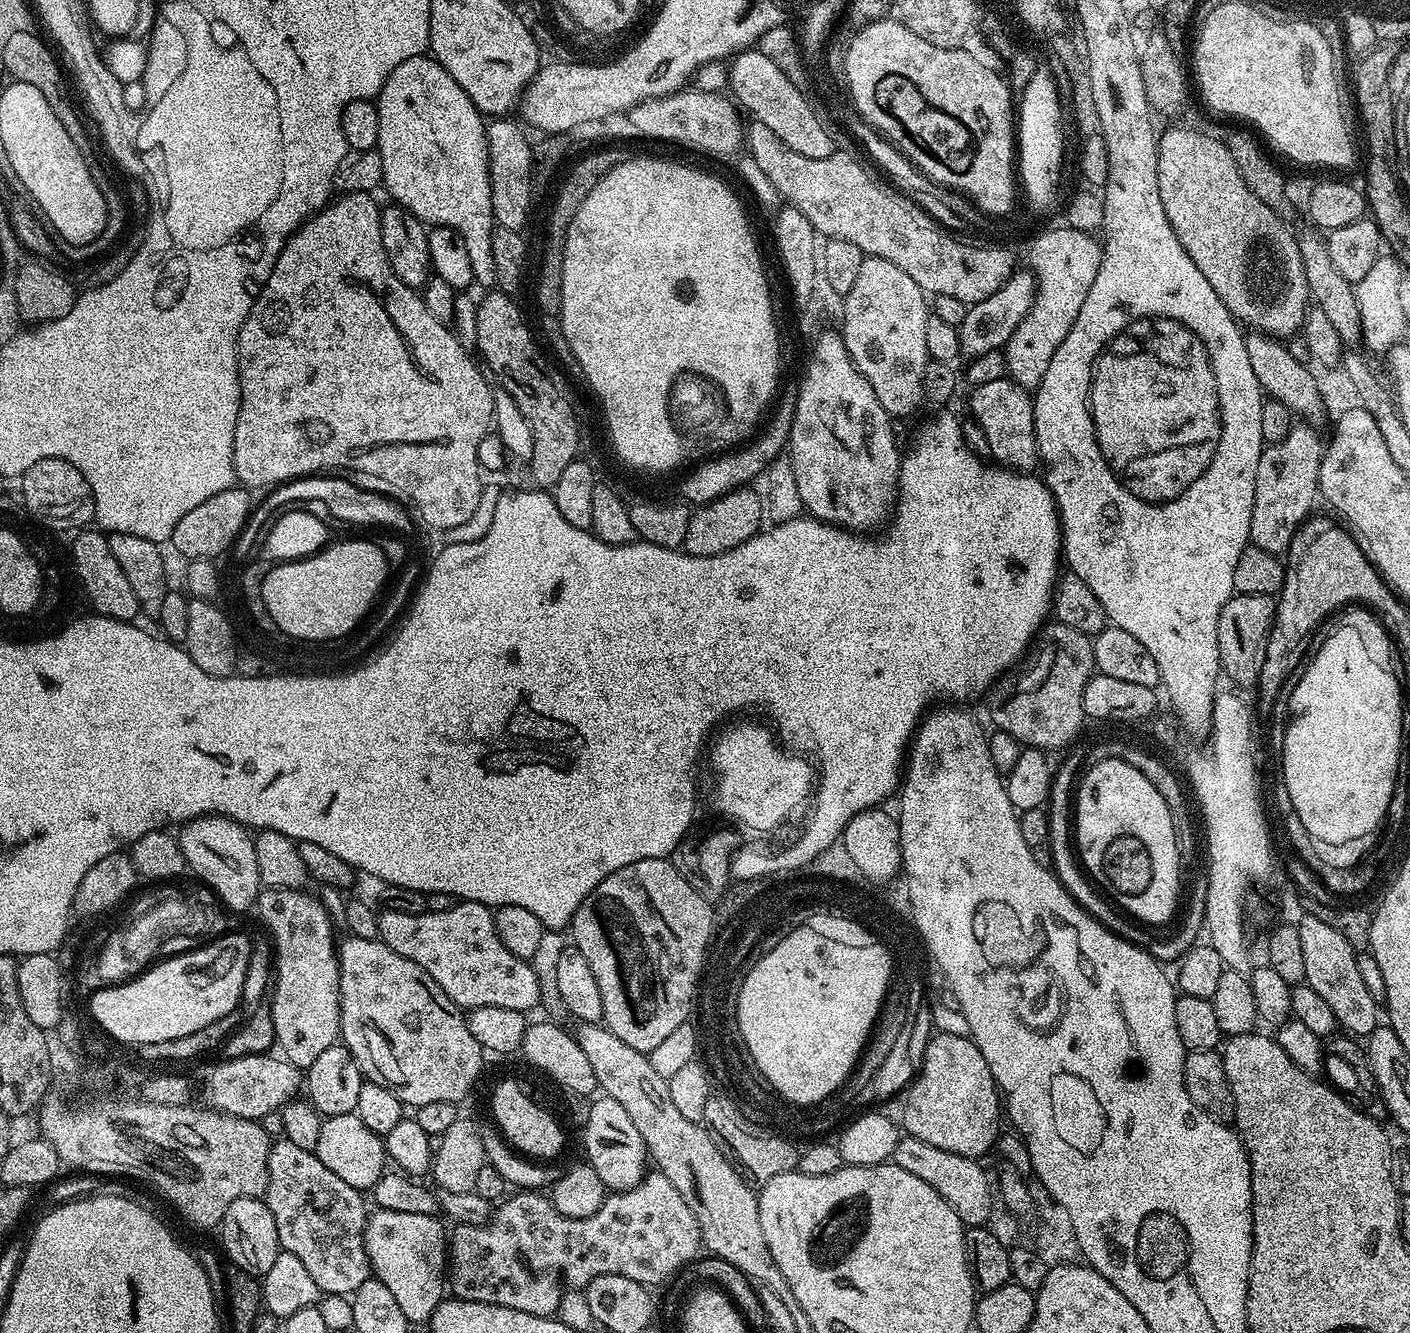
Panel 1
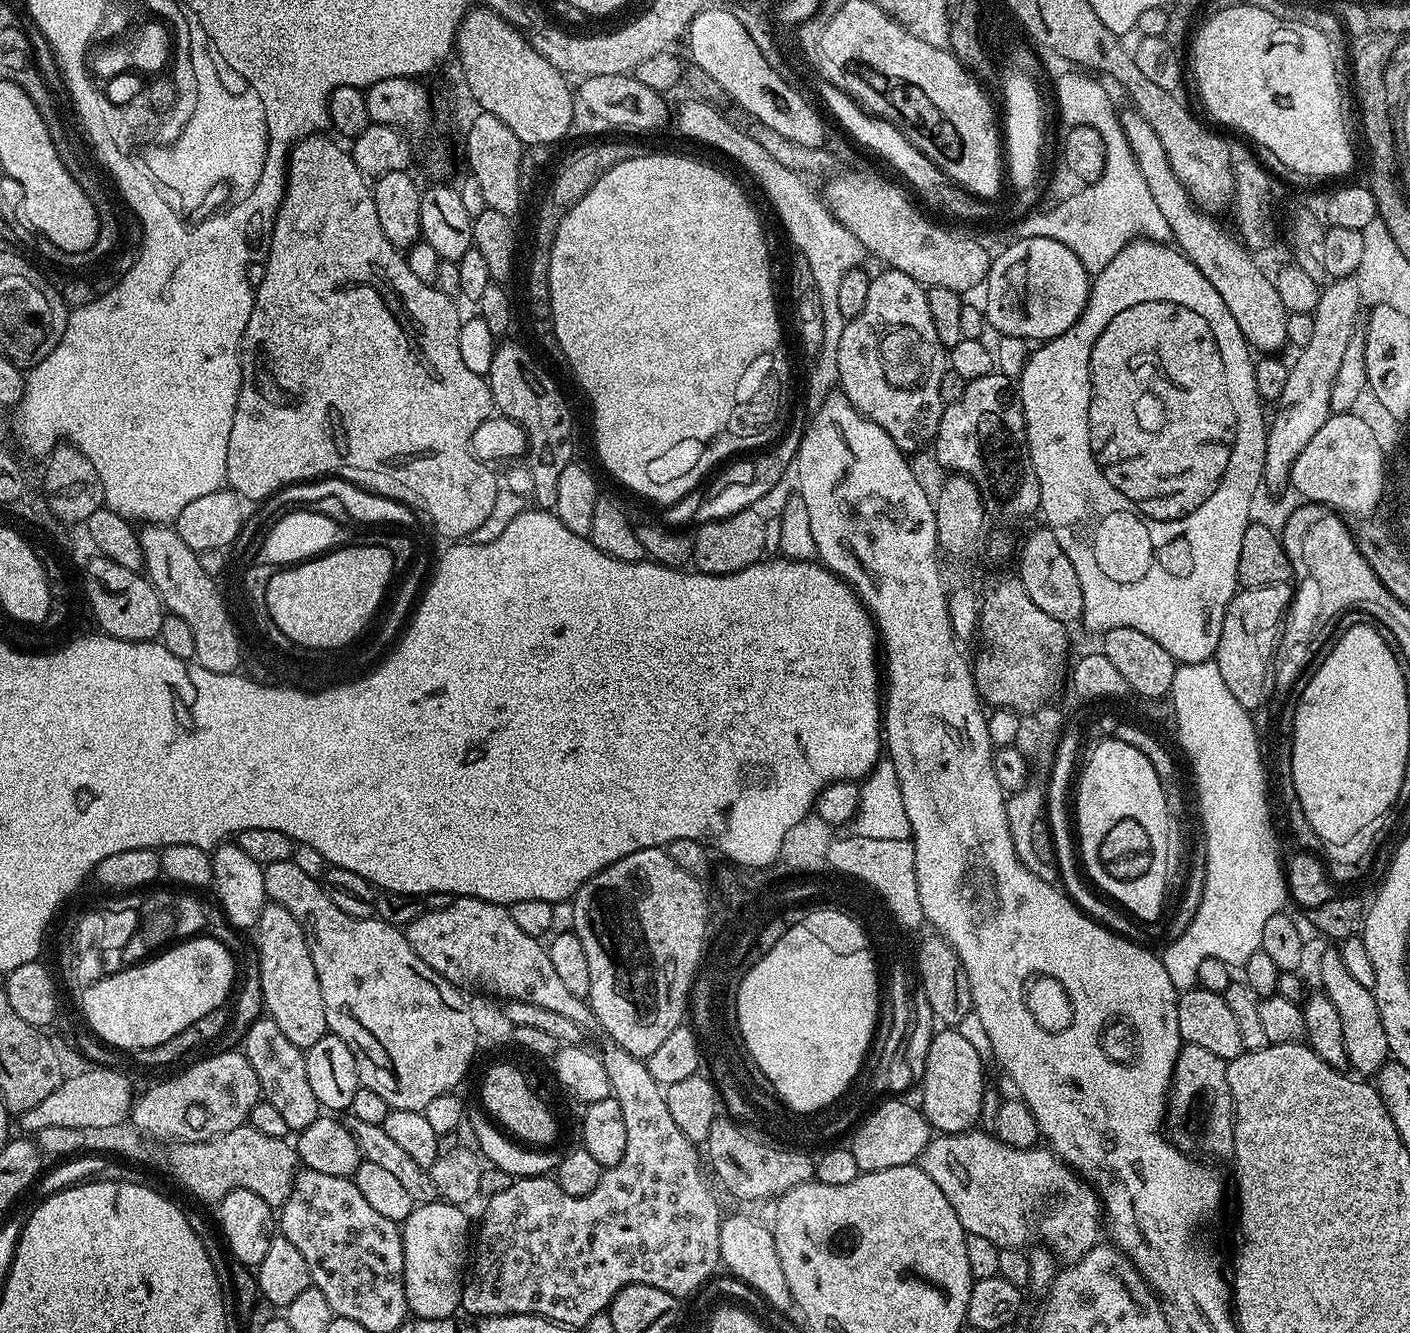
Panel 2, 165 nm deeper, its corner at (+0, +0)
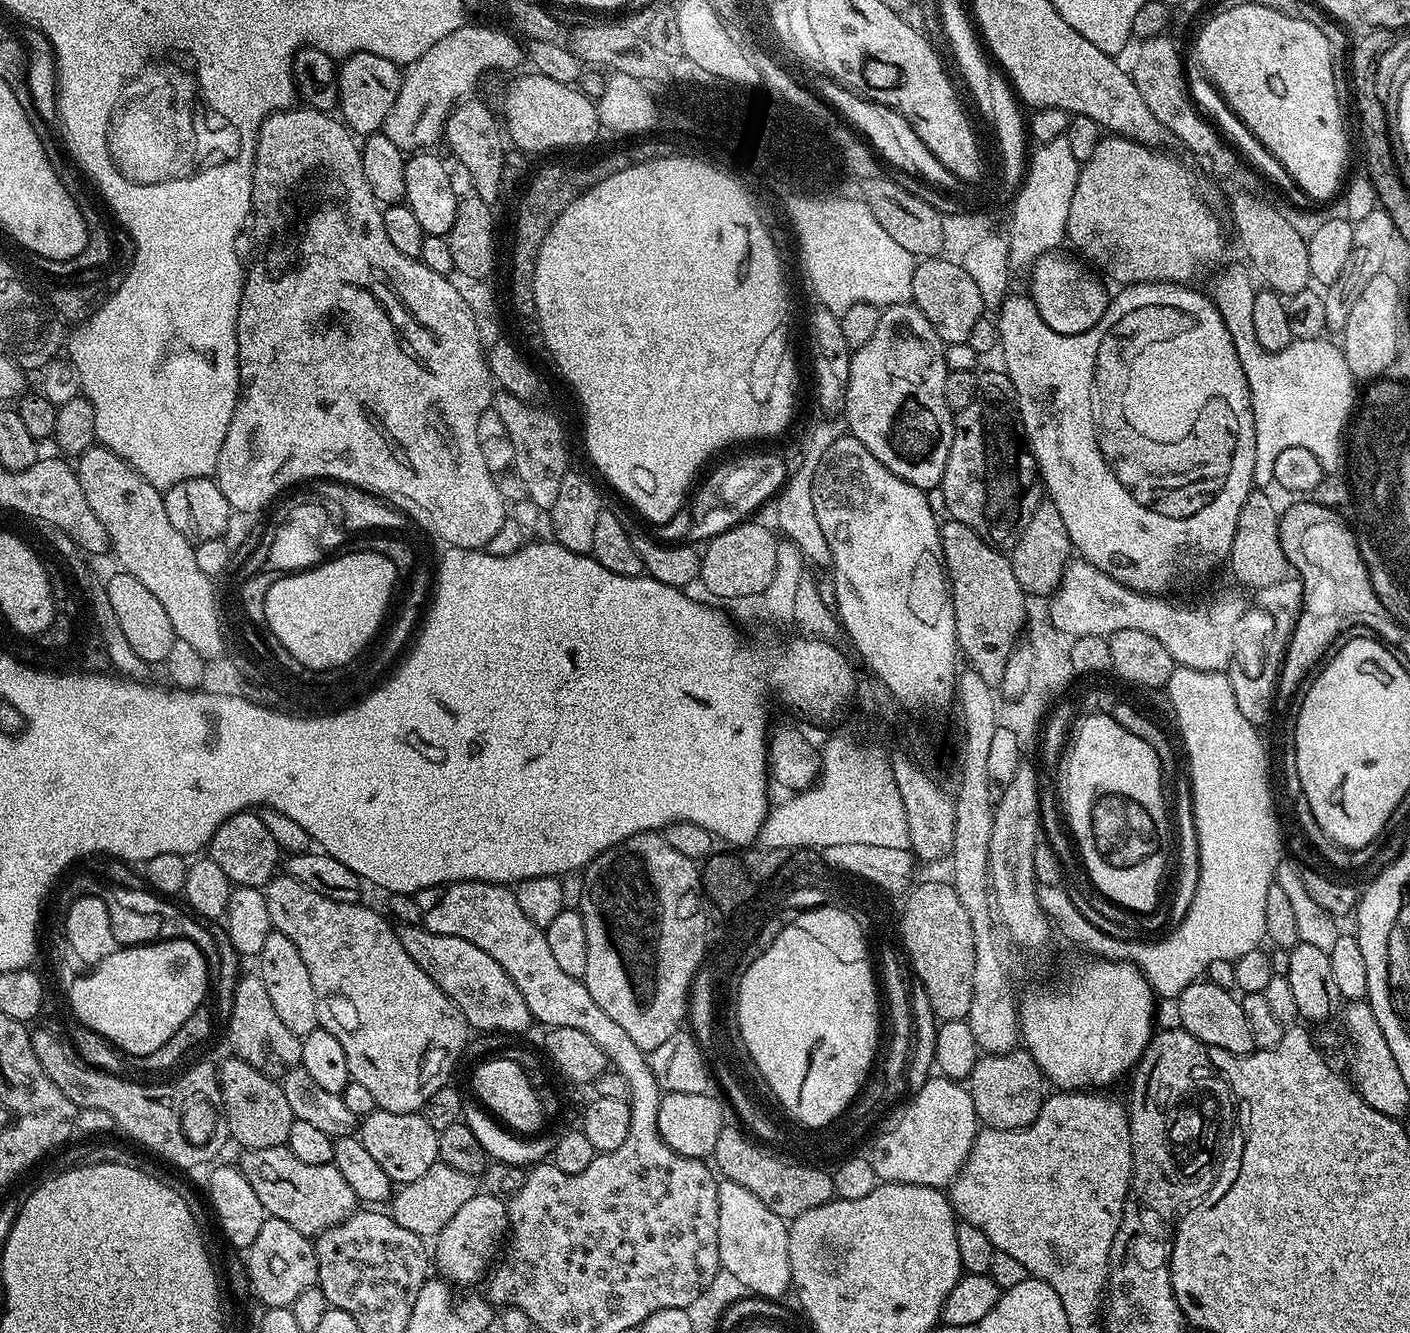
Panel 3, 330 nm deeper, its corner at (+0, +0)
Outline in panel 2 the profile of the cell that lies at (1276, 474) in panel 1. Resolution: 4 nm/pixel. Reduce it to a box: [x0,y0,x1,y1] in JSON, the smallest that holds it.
[1264,277,1362,492]

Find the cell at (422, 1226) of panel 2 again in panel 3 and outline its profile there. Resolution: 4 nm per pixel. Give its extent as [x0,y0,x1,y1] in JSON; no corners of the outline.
[434,1191,507,1286]

